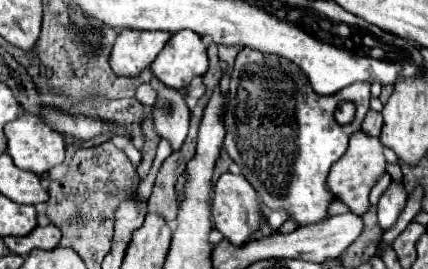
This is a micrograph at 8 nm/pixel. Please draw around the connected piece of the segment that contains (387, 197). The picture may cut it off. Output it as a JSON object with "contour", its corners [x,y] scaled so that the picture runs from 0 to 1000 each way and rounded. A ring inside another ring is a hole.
{"contour":[[[916,684],[883,751],[883,833],[893,862],[911,855],[930,825],[944,766],[949,766],[949,706],[925,699],[925,684]]]}

